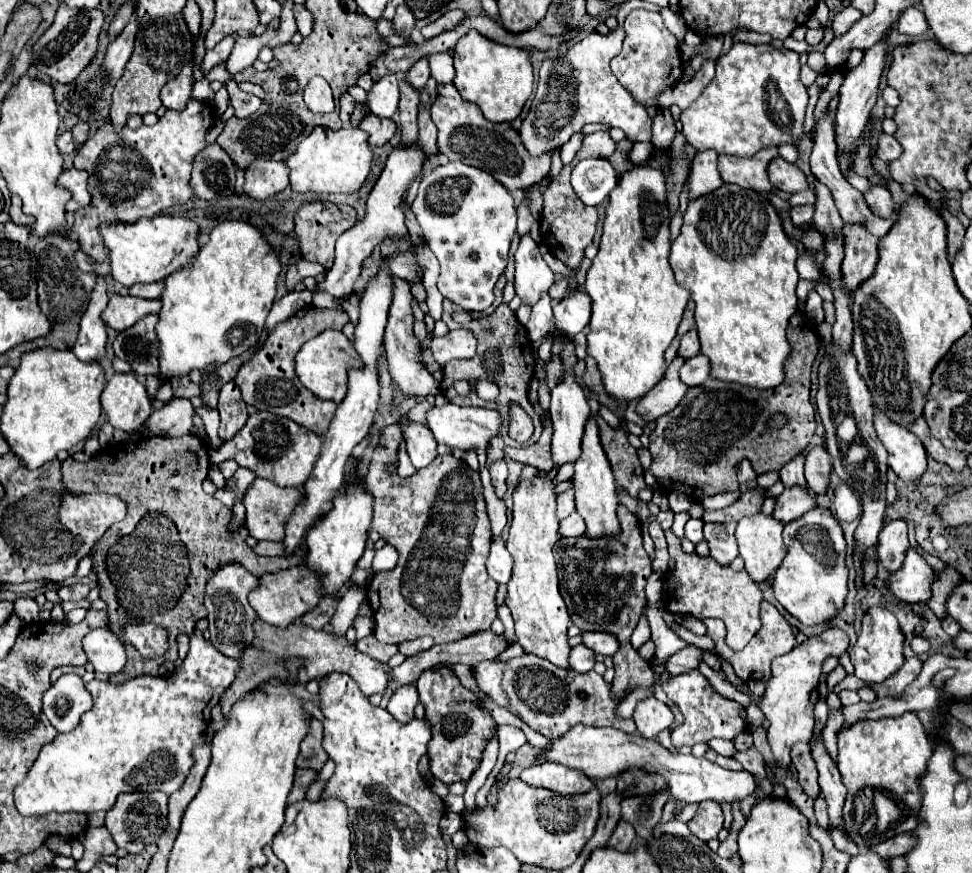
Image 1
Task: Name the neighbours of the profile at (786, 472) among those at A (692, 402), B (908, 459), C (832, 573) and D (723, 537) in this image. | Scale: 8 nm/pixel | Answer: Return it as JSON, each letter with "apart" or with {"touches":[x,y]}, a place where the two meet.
{"A":{"touches":[789,459]},"B":"apart","C":"apart","D":"apart"}

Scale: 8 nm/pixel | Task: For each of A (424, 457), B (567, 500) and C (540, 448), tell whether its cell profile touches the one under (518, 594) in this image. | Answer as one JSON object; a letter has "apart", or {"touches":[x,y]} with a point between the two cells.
{"A":"apart","B":{"touches":[556,508]},"C":{"touches":[544,471]}}

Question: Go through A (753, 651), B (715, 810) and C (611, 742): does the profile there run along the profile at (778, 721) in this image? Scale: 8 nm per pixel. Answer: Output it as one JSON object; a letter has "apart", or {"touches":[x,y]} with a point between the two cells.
{"A":{"touches":[774,658]},"B":"apart","C":"apart"}

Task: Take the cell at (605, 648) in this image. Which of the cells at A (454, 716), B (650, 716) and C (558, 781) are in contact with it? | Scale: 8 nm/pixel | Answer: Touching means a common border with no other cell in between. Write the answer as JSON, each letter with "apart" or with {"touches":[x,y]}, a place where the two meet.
{"A":"apart","B":"apart","C":"apart"}

